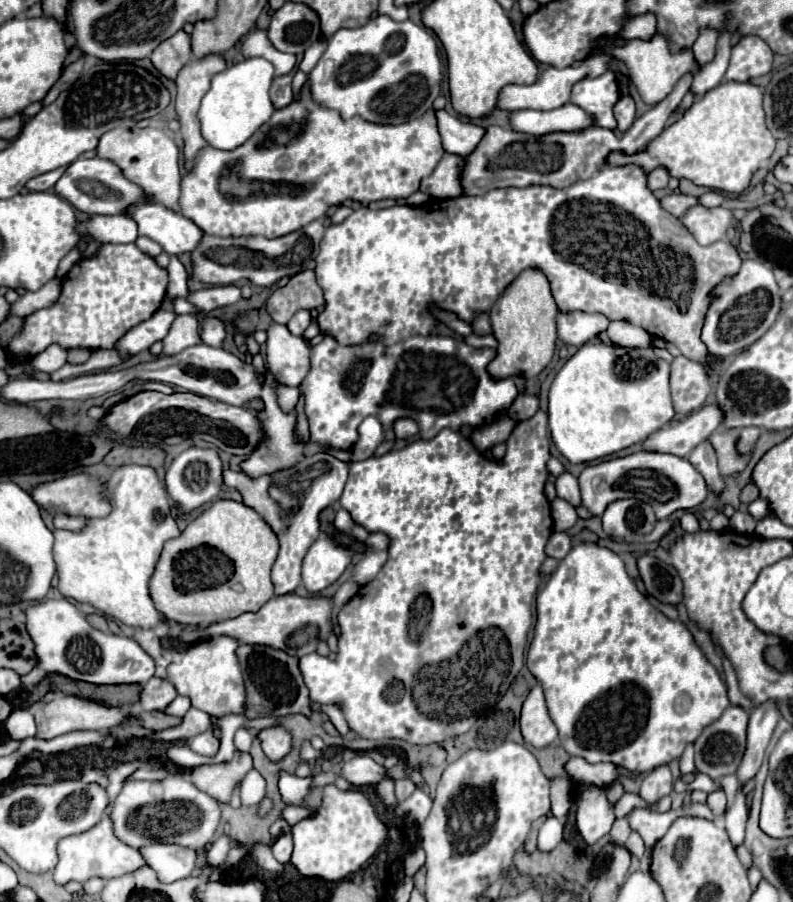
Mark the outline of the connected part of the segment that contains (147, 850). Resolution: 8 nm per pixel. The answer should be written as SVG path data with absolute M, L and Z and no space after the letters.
M147 845L141 849L147 865L157 871L161 881L177 881L189 877L195 869L195 851L183 845Z

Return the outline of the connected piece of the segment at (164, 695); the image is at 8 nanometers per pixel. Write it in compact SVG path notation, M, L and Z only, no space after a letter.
M151 677L141 691L139 705L145 711L159 711L159 709L165 709L175 697L177 697L177 691L167 679Z

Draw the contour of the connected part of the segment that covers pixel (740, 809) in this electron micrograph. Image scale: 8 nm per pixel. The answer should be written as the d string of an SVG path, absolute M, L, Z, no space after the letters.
M739 793L733 807L725 813L725 829L727 829L733 845L743 843L745 821L747 821L747 803L745 803L745 795Z

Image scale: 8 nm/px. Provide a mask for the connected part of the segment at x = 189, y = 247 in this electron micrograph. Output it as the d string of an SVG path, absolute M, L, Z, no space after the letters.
M151 197L151 201L143 201L143 205L135 205L135 209L125 213L125 217L137 223L139 235L153 239L169 255L179 255L185 251L191 253L203 235L191 219L159 205L155 197Z

